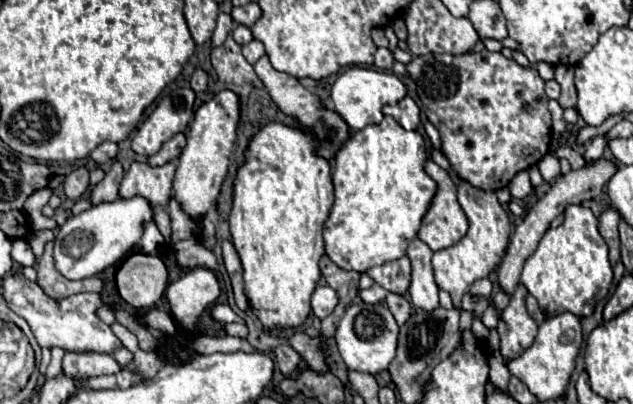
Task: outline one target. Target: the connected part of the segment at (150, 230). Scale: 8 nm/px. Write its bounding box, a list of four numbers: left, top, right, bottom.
[140,222,164,254]

